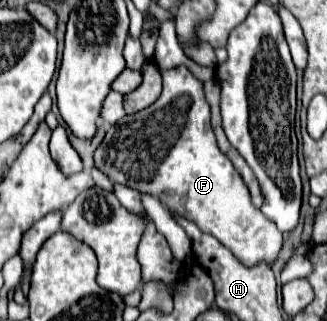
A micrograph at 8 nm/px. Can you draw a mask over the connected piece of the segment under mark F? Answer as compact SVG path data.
M184 65L158 71L164 79L162 95L148 109L142 109L136 115L126 115L120 123L116 123L116 127L108 129L102 145L94 153L96 167L106 173L110 181L128 185L140 193L150 193L178 215L194 221L204 233L214 235L224 247L228 247L232 255L246 267L254 267L262 261L272 265L282 251L282 233L270 219L262 215L260 209L252 205L250 191L240 173L218 149L216 135L210 125L210 105L206 101L204 83L196 79L192 71Z

